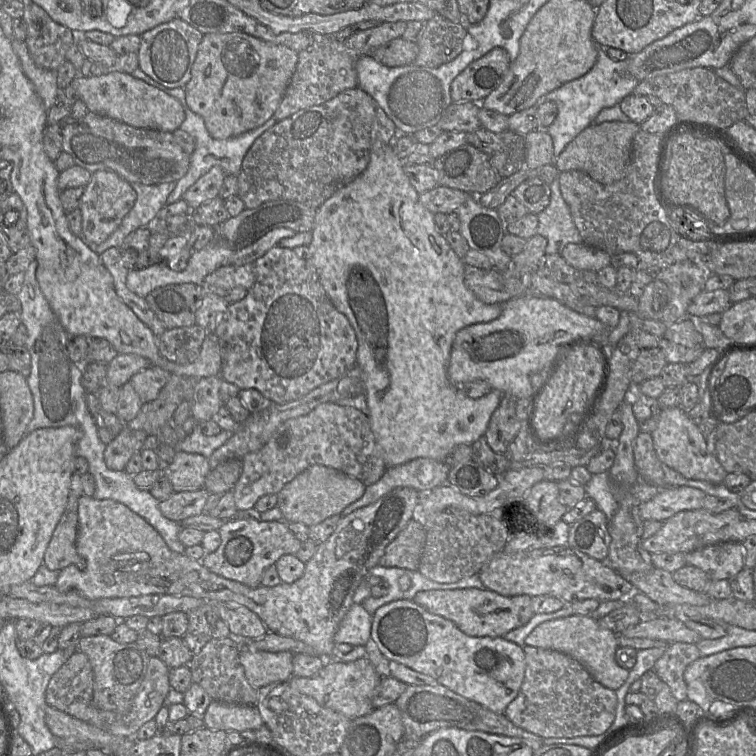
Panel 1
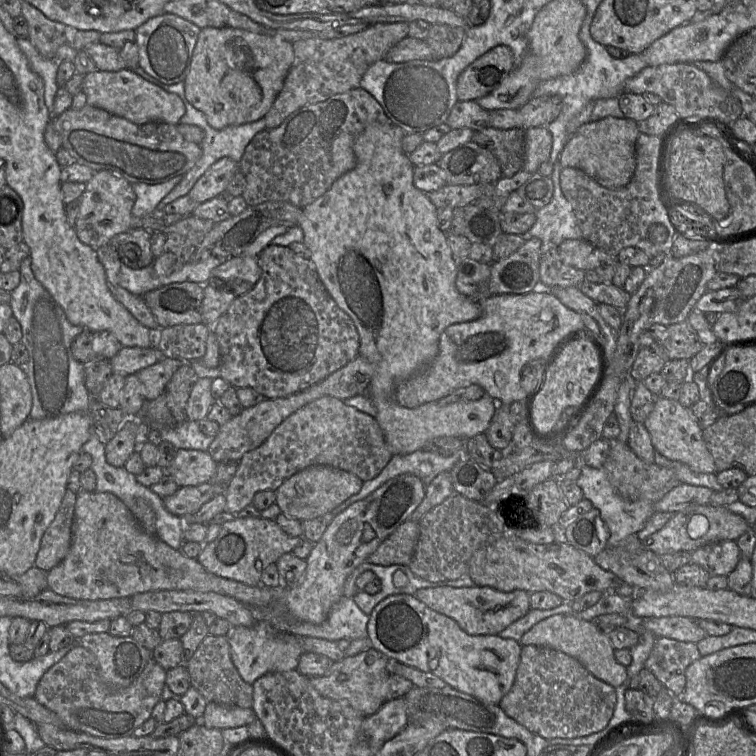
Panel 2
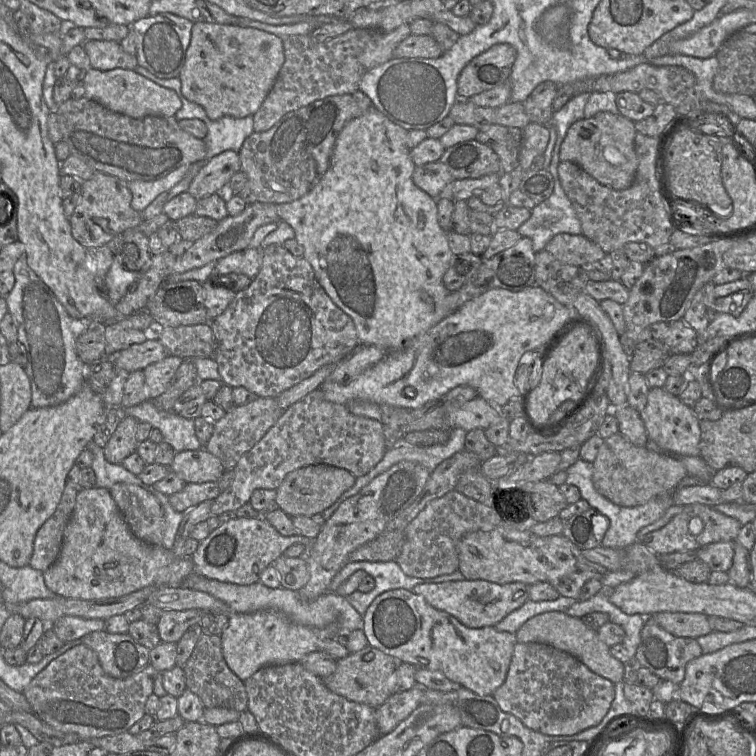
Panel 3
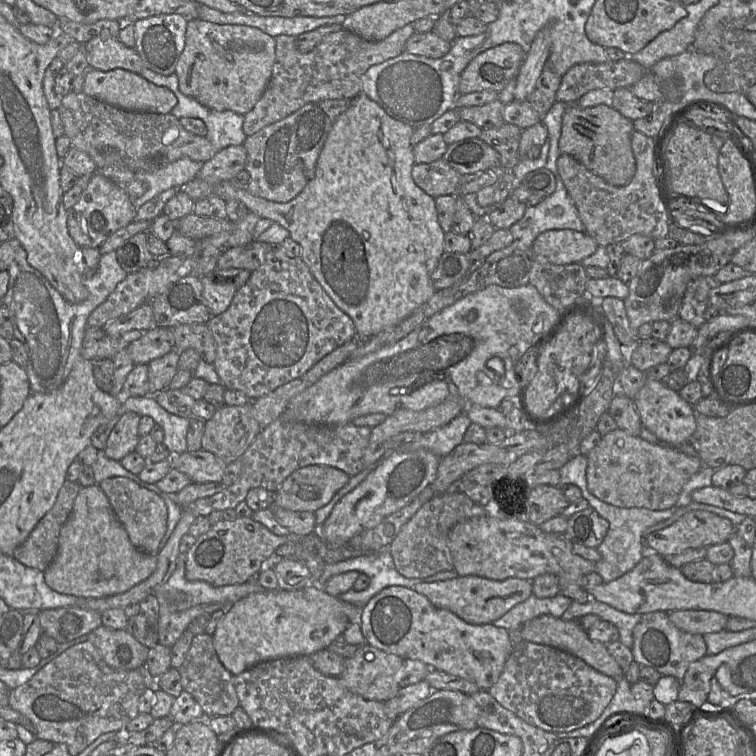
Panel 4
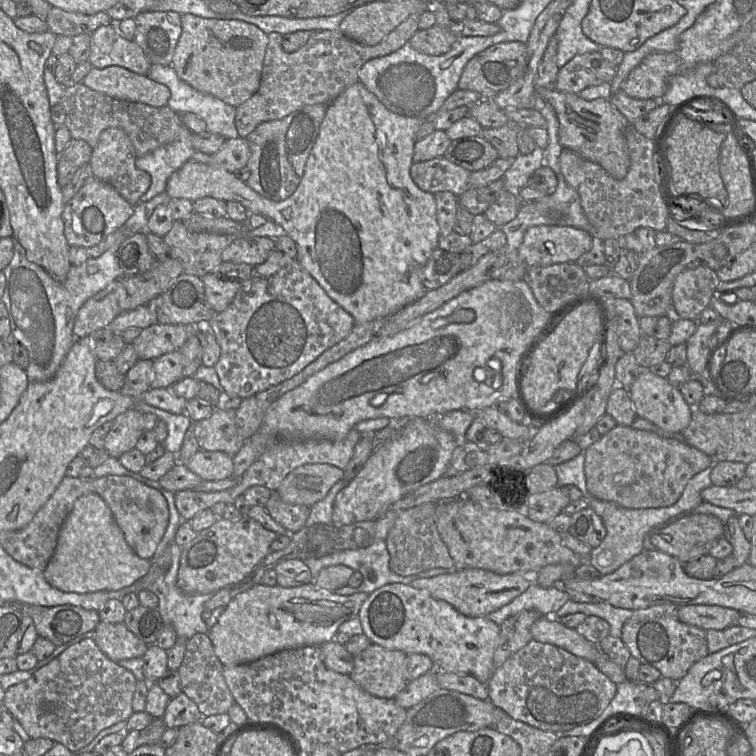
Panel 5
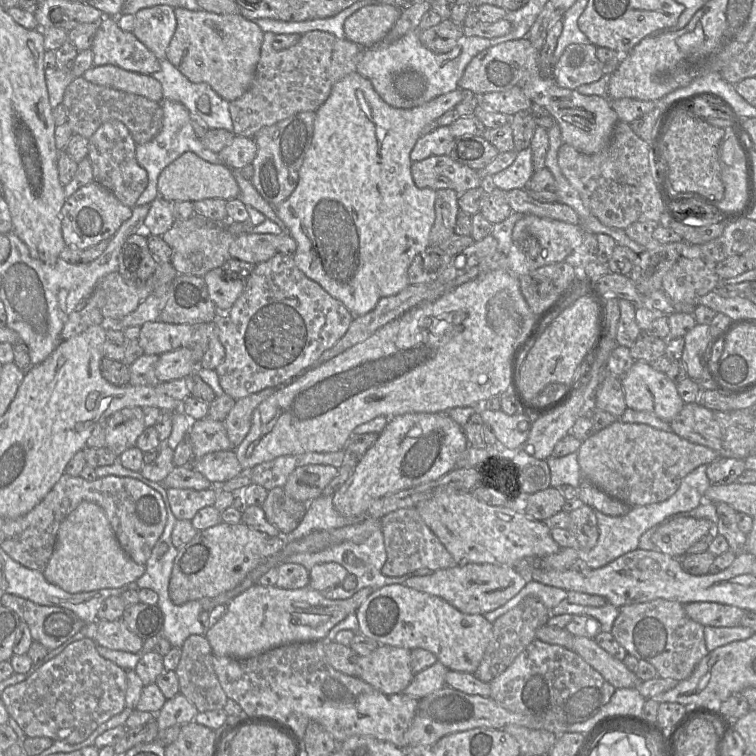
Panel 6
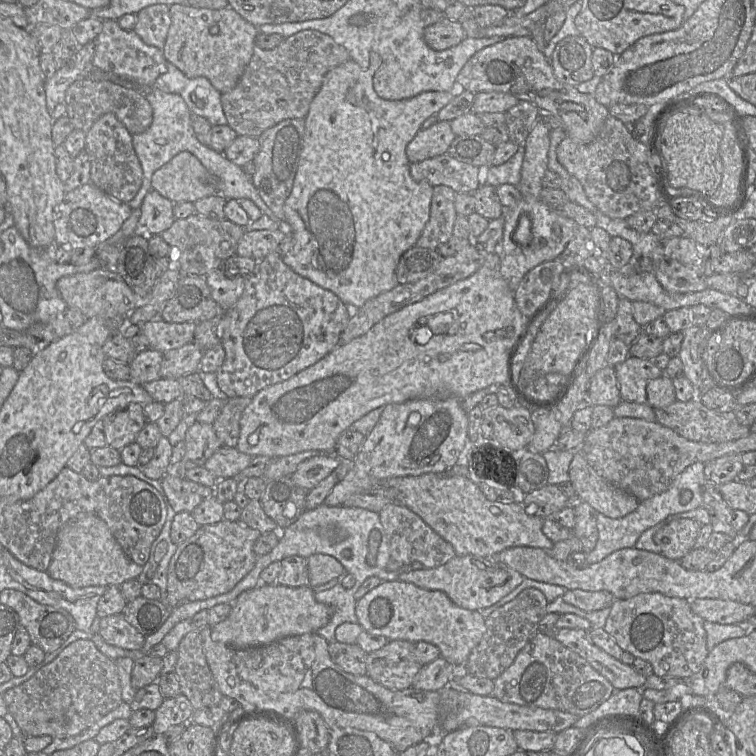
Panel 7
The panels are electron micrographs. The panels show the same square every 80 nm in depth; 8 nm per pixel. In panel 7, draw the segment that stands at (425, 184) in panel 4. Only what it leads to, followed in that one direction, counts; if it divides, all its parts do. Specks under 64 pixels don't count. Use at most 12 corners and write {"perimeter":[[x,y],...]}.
{"perimeter":[[448,153],[410,164],[416,182],[473,193],[483,170]]}

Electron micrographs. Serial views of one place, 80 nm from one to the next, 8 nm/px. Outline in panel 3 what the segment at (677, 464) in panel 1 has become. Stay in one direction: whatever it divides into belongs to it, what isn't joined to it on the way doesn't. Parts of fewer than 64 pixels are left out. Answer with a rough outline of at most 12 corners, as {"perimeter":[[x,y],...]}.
{"perimeter":[[664,387],[640,415],[648,438],[677,457],[700,456],[700,419]]}

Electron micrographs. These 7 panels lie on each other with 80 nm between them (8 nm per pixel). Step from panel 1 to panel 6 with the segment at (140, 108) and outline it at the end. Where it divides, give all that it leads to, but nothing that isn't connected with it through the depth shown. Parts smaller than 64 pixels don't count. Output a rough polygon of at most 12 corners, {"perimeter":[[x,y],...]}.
{"perimeter":[[113,65],[91,67],[82,77],[91,83],[163,100],[151,75]]}

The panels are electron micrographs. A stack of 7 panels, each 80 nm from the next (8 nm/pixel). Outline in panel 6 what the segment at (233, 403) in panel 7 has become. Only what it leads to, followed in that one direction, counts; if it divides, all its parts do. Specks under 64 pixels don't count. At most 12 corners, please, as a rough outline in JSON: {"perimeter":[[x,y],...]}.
{"perimeter":[[278,387],[236,400],[224,419],[235,449],[249,433],[254,410]]}

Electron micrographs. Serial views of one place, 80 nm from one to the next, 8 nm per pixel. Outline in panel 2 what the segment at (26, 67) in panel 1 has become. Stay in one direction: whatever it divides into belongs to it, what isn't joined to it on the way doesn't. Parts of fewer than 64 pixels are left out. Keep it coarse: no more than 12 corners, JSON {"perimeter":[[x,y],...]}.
{"perimeter":[[17,37],[31,69],[43,80],[44,103],[51,109],[61,61],[40,55],[28,38]]}

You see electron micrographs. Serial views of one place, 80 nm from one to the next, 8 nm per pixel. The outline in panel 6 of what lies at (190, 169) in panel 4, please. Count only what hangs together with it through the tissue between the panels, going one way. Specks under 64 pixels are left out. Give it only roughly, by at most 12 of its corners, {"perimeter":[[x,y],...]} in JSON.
{"perimeter":[[162,100],[163,126],[136,145],[148,184],[136,206],[158,194],[161,172],[185,152],[212,164],[218,153],[196,136],[187,108]]}

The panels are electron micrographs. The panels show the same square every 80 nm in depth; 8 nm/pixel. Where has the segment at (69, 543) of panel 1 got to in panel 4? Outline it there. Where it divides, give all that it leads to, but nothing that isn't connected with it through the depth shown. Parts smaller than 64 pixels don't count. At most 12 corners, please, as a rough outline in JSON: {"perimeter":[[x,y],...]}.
{"perimeter":[[66,480],[12,557],[45,571],[81,485]]}

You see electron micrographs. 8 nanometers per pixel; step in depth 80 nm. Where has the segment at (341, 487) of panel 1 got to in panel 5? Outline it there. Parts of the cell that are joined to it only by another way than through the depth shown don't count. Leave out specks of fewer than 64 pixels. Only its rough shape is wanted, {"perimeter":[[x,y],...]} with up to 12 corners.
{"perimeter":[[331,464],[291,471],[277,491],[286,503],[311,507],[344,475]]}

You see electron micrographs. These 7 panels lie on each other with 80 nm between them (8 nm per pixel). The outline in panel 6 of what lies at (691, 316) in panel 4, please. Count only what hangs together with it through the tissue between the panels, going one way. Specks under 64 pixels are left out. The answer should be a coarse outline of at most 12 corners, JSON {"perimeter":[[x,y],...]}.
{"perimeter":[[680,257],[662,280],[676,304],[697,306],[720,283],[716,264]]}

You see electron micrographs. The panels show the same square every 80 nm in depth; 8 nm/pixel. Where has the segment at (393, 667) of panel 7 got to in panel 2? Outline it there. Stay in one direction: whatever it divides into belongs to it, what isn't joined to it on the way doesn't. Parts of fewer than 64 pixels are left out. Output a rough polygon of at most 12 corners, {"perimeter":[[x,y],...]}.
{"perimeter":[[371,648],[310,678],[364,717],[386,701],[389,659]]}

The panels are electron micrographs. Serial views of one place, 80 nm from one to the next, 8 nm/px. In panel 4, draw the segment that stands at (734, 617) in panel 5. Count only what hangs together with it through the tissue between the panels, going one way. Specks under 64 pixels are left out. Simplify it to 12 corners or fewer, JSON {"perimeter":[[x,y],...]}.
{"perimeter":[[675,610],[681,631],[704,635],[725,630],[729,616],[708,610]]}

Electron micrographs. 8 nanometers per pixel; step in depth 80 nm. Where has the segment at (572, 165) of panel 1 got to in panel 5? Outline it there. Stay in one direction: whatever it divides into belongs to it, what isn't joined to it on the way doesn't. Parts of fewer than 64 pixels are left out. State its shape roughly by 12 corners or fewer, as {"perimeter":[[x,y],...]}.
{"perimeter":[[535,88],[559,143],[623,179],[627,119],[610,99]]}

